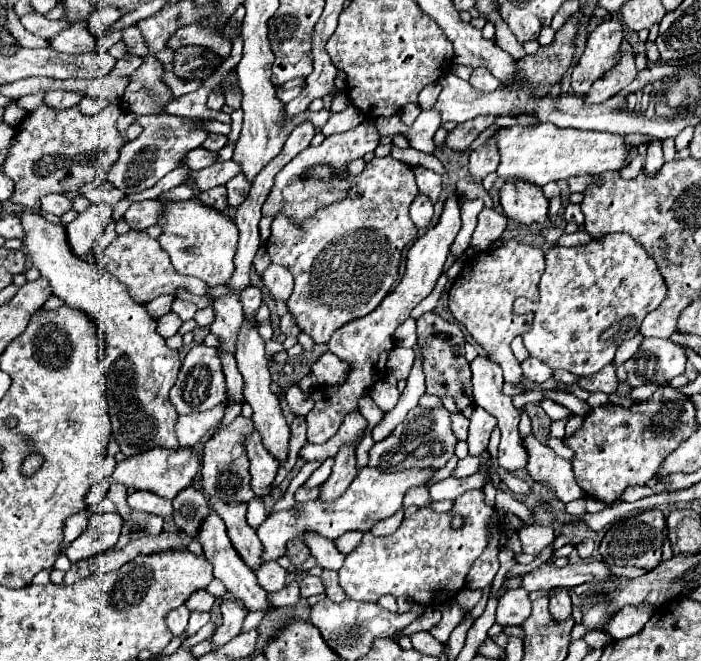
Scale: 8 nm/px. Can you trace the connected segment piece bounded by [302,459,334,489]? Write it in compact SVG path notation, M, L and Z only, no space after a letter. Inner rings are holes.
M328 459L326 463L322 463L312 475L310 475L310 479L302 485L304 489L312 489L312 487L318 487L318 485L322 485L326 479L328 479L328 475L330 475L330 469L332 469L332 463L334 463L334 459Z

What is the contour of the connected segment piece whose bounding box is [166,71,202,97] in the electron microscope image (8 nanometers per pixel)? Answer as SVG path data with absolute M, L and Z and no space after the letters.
M166 71L166 83L170 83L170 89L174 91L174 97L180 97L184 93L190 93L190 91L196 91L196 89L202 87L202 81L186 81L186 79L176 77L170 71Z

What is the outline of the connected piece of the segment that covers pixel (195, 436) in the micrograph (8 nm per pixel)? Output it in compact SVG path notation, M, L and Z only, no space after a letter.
M218 405L212 411L180 415L174 425L180 445L194 447L196 443L200 443L208 435L208 431L212 431L220 423L222 417L224 417L224 405Z

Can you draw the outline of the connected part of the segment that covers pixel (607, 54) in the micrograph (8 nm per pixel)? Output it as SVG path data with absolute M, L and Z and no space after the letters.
M602 21L588 37L586 49L572 71L572 93L584 97L592 83L604 77L618 63L618 47L622 41L620 21Z

